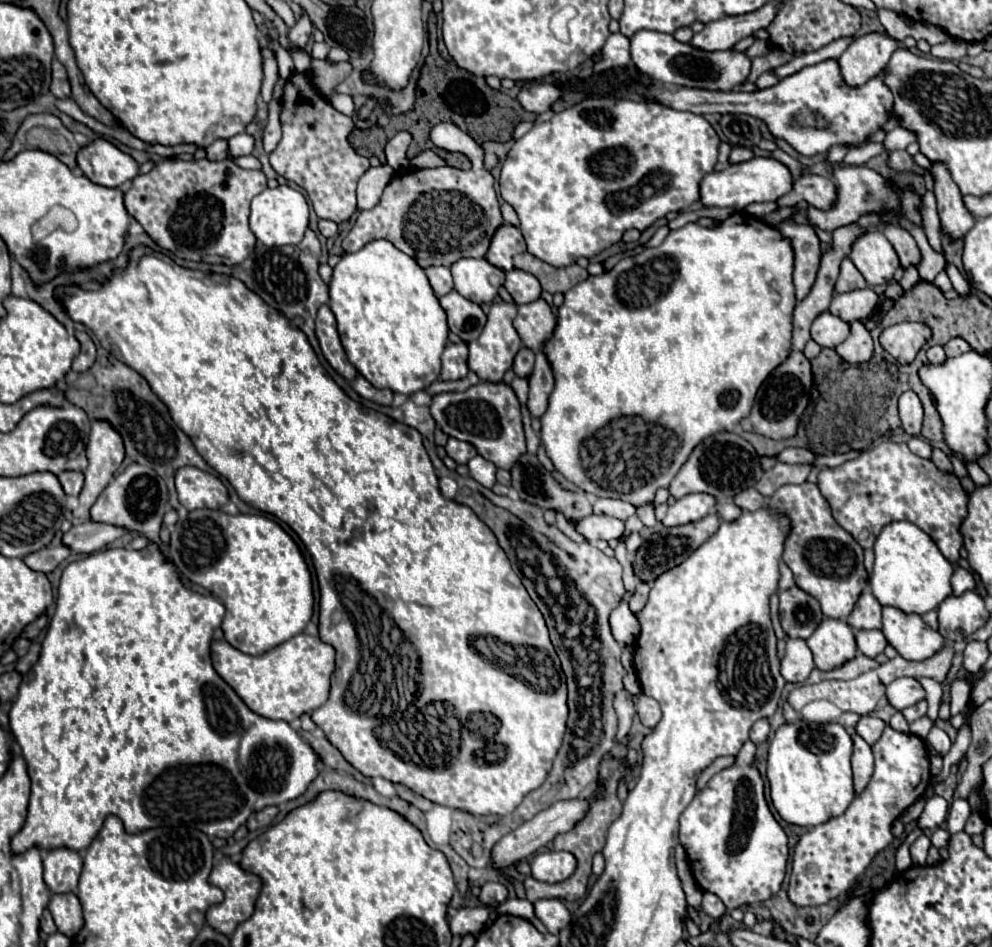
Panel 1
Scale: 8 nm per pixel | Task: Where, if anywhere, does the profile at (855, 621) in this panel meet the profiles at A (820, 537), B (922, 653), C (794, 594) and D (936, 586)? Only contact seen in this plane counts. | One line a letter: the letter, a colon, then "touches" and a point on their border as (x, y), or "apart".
A: touches (856, 602)
B: touches (881, 619)
C: apart
D: touches (875, 597)

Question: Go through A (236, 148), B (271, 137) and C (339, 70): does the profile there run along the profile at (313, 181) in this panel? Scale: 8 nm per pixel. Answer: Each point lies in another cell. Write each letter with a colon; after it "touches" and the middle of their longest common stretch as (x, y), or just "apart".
A: apart
B: touches (280, 127)
C: touches (316, 86)

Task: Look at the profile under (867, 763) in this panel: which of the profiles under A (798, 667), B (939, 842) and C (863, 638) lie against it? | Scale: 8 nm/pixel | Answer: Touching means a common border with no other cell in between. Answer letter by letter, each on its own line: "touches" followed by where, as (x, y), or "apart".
A: apart
B: apart
C: apart

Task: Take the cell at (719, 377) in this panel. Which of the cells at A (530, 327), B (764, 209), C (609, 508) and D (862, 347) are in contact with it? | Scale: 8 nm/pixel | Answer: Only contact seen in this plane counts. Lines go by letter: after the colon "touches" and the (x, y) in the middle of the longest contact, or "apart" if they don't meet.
A: touches (550, 332)
B: touches (752, 214)
C: touches (617, 498)
D: apart

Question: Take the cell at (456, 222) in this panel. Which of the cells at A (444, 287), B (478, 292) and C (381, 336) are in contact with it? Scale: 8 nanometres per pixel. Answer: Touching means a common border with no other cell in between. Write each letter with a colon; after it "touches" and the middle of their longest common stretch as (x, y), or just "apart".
A: touches (438, 265)
B: touches (466, 257)
C: touches (393, 246)

